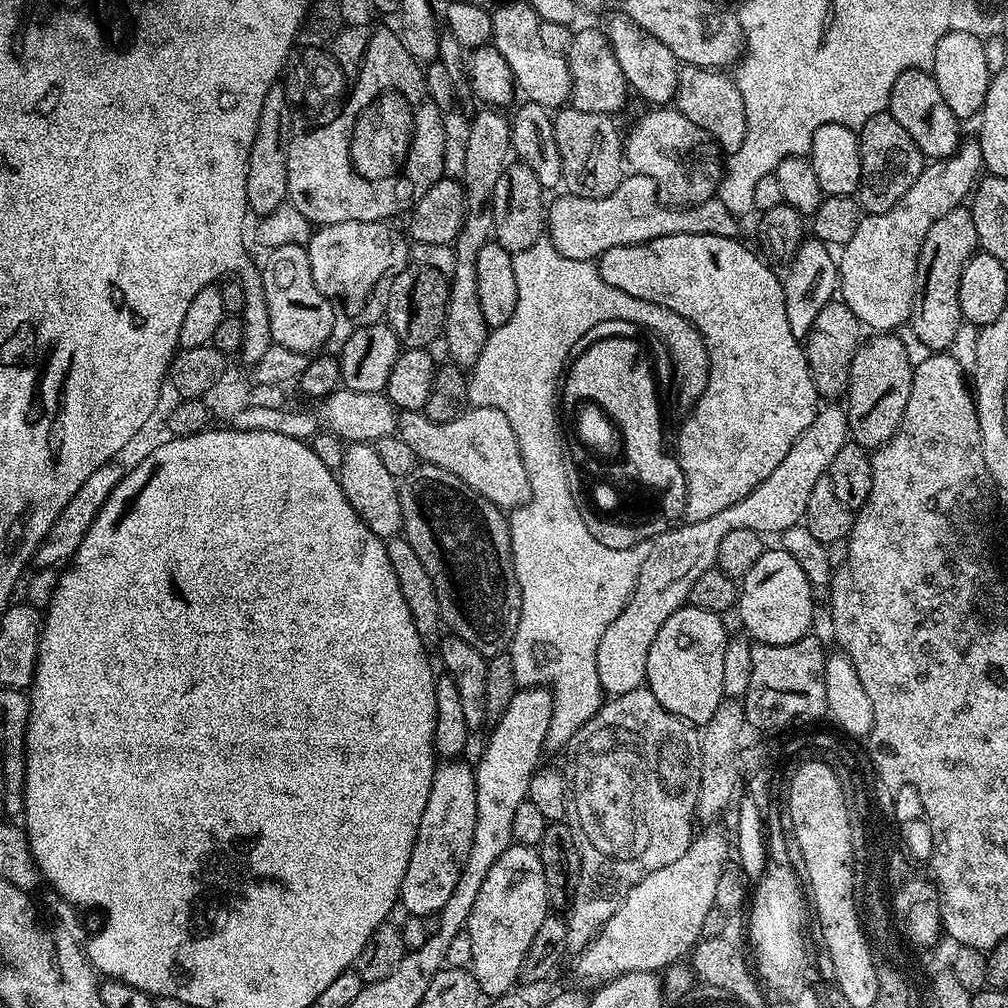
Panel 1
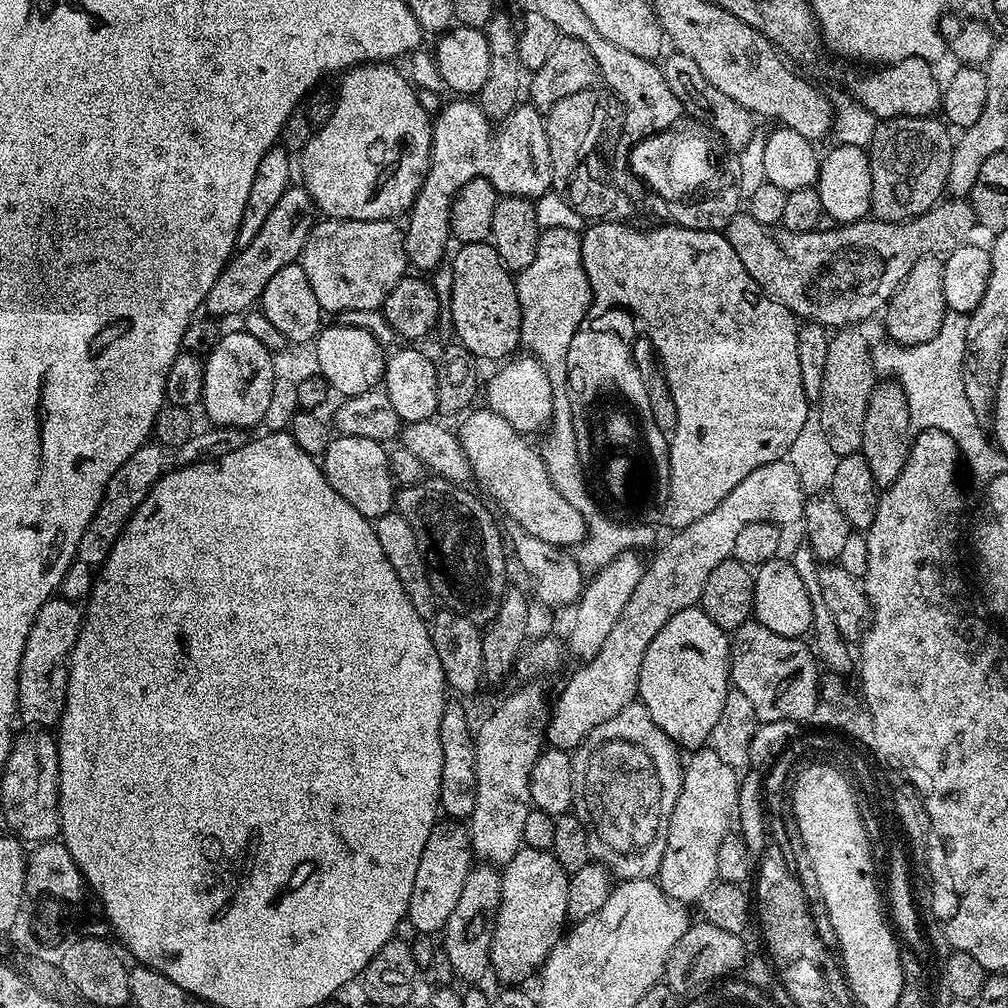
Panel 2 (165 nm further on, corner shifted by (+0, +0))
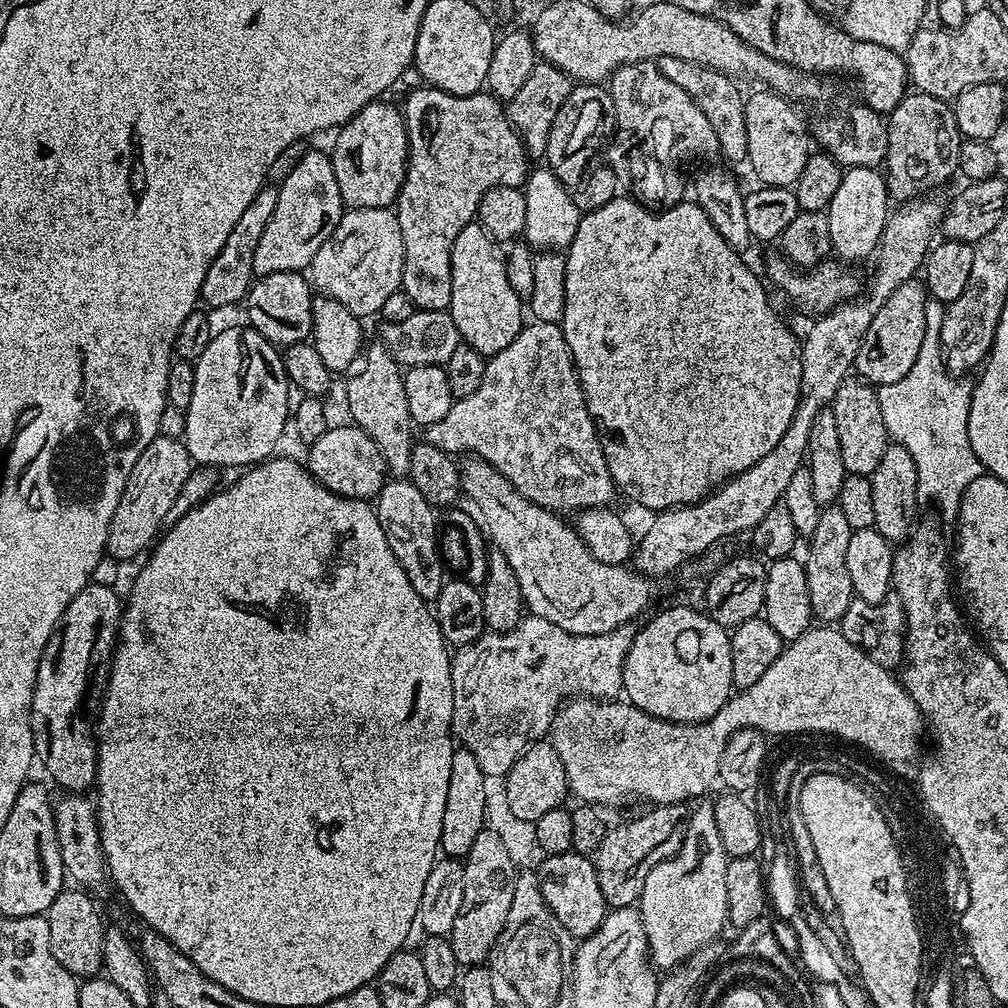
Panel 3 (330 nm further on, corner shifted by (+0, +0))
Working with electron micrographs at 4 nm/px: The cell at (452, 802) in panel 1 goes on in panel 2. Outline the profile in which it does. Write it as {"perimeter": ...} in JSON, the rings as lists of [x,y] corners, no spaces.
{"perimeter":[[[441,819],[430,830],[430,838],[426,838],[426,850],[422,850],[418,874],[414,874],[414,890],[410,890],[407,916],[421,934],[436,934],[446,926],[458,897],[462,895],[462,886],[466,886],[466,874],[472,867],[474,857],[467,827],[454,820]]]}

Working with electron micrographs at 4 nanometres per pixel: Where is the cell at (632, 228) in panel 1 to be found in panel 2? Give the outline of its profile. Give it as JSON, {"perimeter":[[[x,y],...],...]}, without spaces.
{"perimeter":[[[944,198],[928,212],[923,212],[912,220],[904,220],[901,224],[865,218],[852,224],[828,226],[832,228],[825,227],[814,232],[791,232],[779,223],[763,225],[747,210],[741,210],[730,218],[726,235],[742,266],[746,266],[746,274],[750,274],[750,278],[754,278],[758,286],[762,286],[767,296],[772,296],[779,304],[787,306],[792,315],[801,321],[822,324],[829,330],[839,330],[863,325],[863,320],[870,319],[876,311],[877,315],[896,293],[906,274],[910,274],[918,258],[943,257],[954,251],[959,244],[965,243],[971,237],[968,235],[977,224],[976,212],[967,199]]]}

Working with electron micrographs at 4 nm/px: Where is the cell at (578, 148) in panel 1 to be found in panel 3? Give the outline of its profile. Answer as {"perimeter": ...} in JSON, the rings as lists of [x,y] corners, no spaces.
{"perimeter":[[[580,84],[573,87],[572,93],[558,110],[558,118],[554,118],[548,139],[547,167],[558,177],[566,194],[582,214],[606,206],[606,202],[615,200],[618,195],[613,175],[604,170],[588,172],[596,164],[596,155],[600,156],[605,151],[606,141],[612,136],[614,129],[612,97],[602,89],[600,84]]]}

